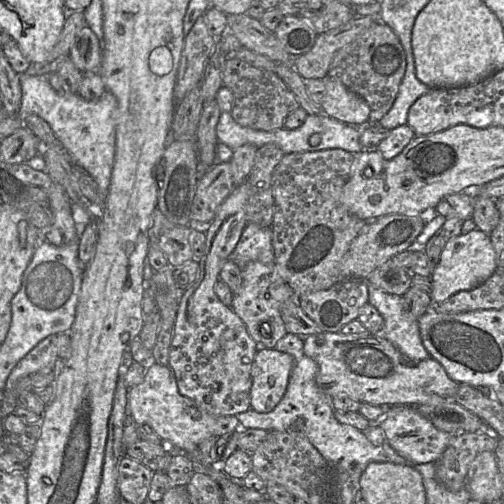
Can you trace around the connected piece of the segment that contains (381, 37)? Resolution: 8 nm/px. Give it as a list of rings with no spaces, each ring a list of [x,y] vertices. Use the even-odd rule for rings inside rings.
[[[378,22],[335,54],[328,76],[364,99],[370,108],[368,122],[376,125],[392,107],[405,69],[406,55],[399,38],[388,25]]]

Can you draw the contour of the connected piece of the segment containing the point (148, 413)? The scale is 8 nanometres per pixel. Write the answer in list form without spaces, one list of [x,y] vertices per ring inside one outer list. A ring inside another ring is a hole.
[[[154,361],[146,366],[143,382],[128,390],[127,412],[136,424],[148,425],[164,444],[184,454],[195,454],[205,439],[232,434],[240,427],[235,415],[211,415],[194,400],[181,395],[171,368]]]

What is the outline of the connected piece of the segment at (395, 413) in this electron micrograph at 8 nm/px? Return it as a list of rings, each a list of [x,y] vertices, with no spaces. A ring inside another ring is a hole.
[[[390,406],[378,424],[390,446],[400,456],[417,464],[435,463],[446,450],[453,437],[453,435],[437,429],[413,406]]]

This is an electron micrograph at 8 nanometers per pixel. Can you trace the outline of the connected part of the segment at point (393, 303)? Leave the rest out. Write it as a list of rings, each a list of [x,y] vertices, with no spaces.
[[[368,281],[366,283],[368,302],[384,319],[383,337],[412,360],[429,358],[420,336],[418,320],[406,310],[403,297],[385,292]]]

